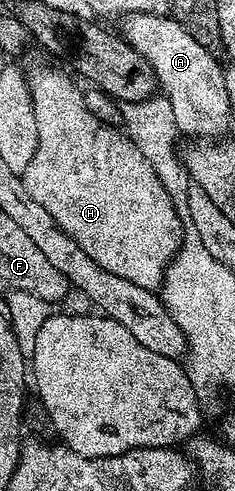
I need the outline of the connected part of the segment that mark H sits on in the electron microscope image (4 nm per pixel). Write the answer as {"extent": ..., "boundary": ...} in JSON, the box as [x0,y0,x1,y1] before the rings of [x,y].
{"extent":[21,64,183,290],"boundary":[[[39,64],[36,68],[27,68],[25,75],[27,77],[27,85],[31,91],[31,101],[33,102],[33,114],[37,118],[37,150],[33,154],[33,162],[29,162],[29,166],[21,173],[25,182],[25,190],[29,190],[29,194],[35,201],[41,202],[41,206],[45,206],[45,210],[49,210],[49,214],[53,214],[53,218],[57,222],[57,226],[61,226],[61,230],[65,230],[65,234],[69,234],[77,242],[77,246],[81,246],[81,250],[85,250],[85,254],[89,254],[89,258],[100,262],[111,262],[107,260],[139,260],[139,276],[137,282],[141,286],[152,290],[158,289],[163,282],[163,276],[168,272],[171,266],[171,260],[176,256],[177,250],[183,241],[183,226],[180,218],[177,216],[173,202],[170,201],[169,194],[165,192],[164,186],[161,184],[161,178],[153,170],[153,166],[141,154],[140,150],[133,144],[130,138],[124,134],[118,127],[110,124],[102,124],[97,118],[93,118],[93,114],[89,114],[89,106],[87,105],[87,97],[84,89],[78,88],[69,77],[63,72],[58,72],[55,68],[50,68],[47,64]]]}

